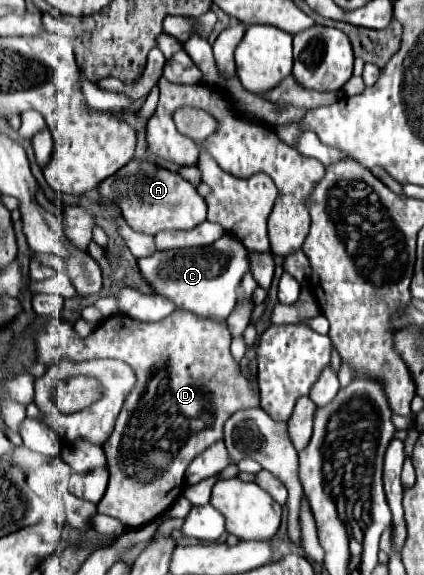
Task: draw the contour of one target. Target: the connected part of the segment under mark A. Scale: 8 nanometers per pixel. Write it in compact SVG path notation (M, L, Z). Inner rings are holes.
M131 160L99 186L101 196L113 198L123 218L135 232L157 234L161 230L191 230L207 220L207 202L181 174L155 166L147 160Z

